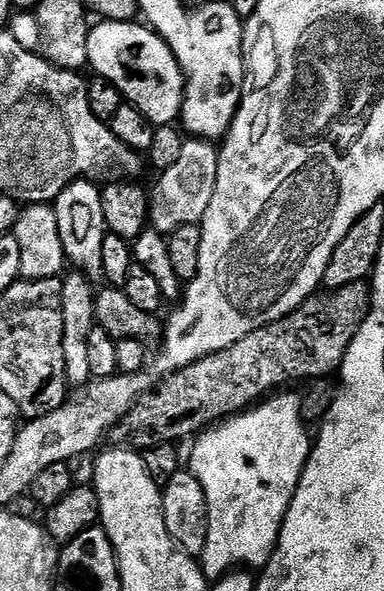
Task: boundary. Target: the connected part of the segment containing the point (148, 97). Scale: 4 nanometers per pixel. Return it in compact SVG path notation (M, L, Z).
M101 21L98 24L98 27L96 24L89 32L89 40L87 41L88 66L94 67L97 70L94 72L100 78L111 81L111 85L115 85L115 89L119 89L122 100L128 106L138 107L156 126L168 127L176 124L185 100L185 76L182 75L179 61L174 57L168 42L162 39L156 31L137 21L127 23Z

